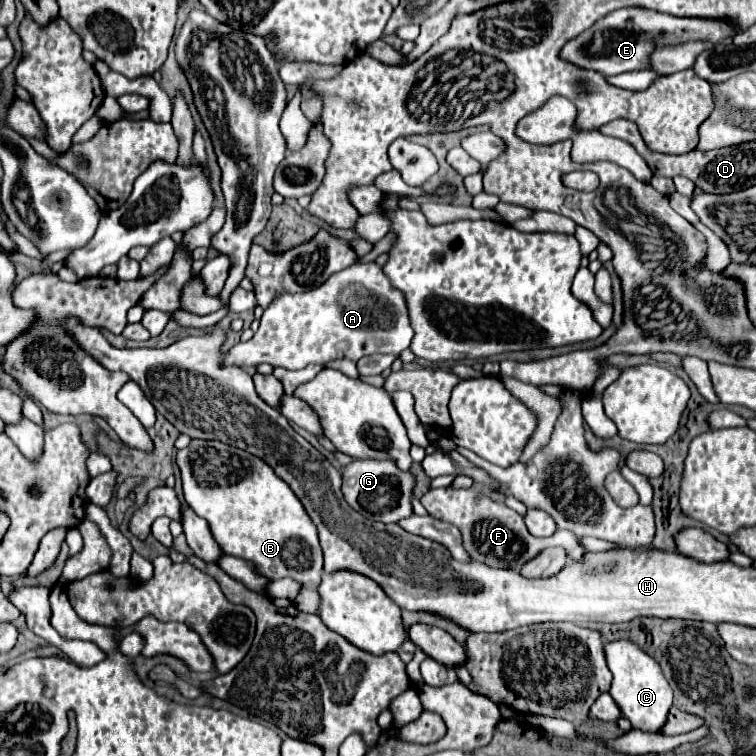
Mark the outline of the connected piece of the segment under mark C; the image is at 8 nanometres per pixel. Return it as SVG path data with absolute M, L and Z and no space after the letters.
M630 641L606 643L604 651L608 669L614 675L610 695L620 707L622 715L632 723L632 729L640 729L646 733L660 733L672 705L672 689L664 679L660 665Z

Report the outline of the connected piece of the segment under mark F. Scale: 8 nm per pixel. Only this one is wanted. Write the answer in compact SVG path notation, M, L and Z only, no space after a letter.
M450 487L430 489L420 501L432 517L456 525L462 531L464 549L470 553L474 561L484 563L484 565L518 571L524 565L524 561L530 561L532 557L536 557L536 553L542 553L548 547L566 549L568 561L578 561L586 553L578 537L568 531L556 531L548 539L532 537L524 525L524 519L516 511L508 509L500 501L494 501L482 489L450 489Z

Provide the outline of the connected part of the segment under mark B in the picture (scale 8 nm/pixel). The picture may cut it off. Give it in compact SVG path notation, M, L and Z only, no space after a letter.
M192 439L192 443L178 451L178 467L182 471L182 487L184 497L192 511L206 519L216 543L224 549L226 555L240 557L252 561L256 569L268 579L296 579L304 587L318 587L322 579L322 551L318 545L318 531L300 499L292 493L292 489L274 473L274 469L250 455L248 451L240 451L220 441L204 441Z

